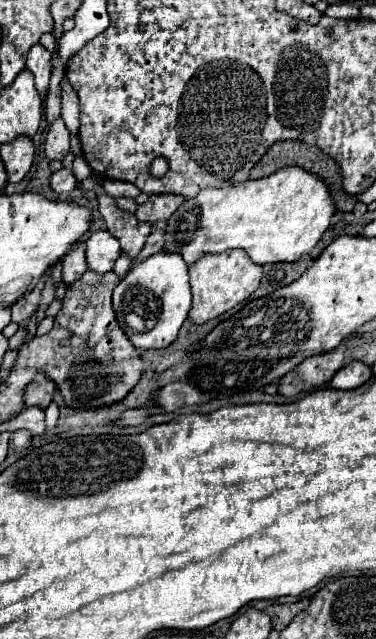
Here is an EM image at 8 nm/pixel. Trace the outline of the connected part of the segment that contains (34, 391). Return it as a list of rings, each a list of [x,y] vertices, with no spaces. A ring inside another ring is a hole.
[[[36,374],[32,384],[28,386],[28,390],[24,392],[26,406],[38,406],[38,408],[46,410],[48,404],[52,402],[54,390],[56,390],[56,386],[52,386],[50,378],[44,378],[44,374]]]

